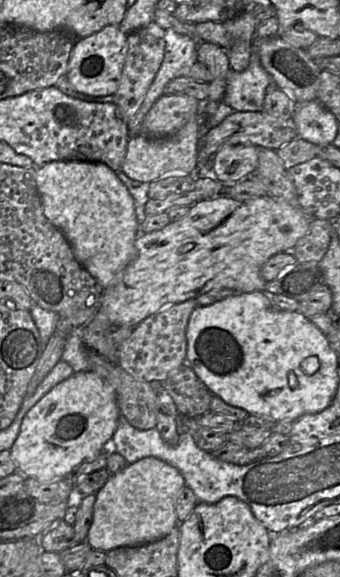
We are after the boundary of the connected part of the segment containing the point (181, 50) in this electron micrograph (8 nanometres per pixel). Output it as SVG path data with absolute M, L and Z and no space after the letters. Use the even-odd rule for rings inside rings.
M171 29L165 30L164 59L145 99L135 116L129 122L130 137L143 132L143 121L153 104L164 95L166 85L178 77L189 77L189 71L197 62L198 43Z

